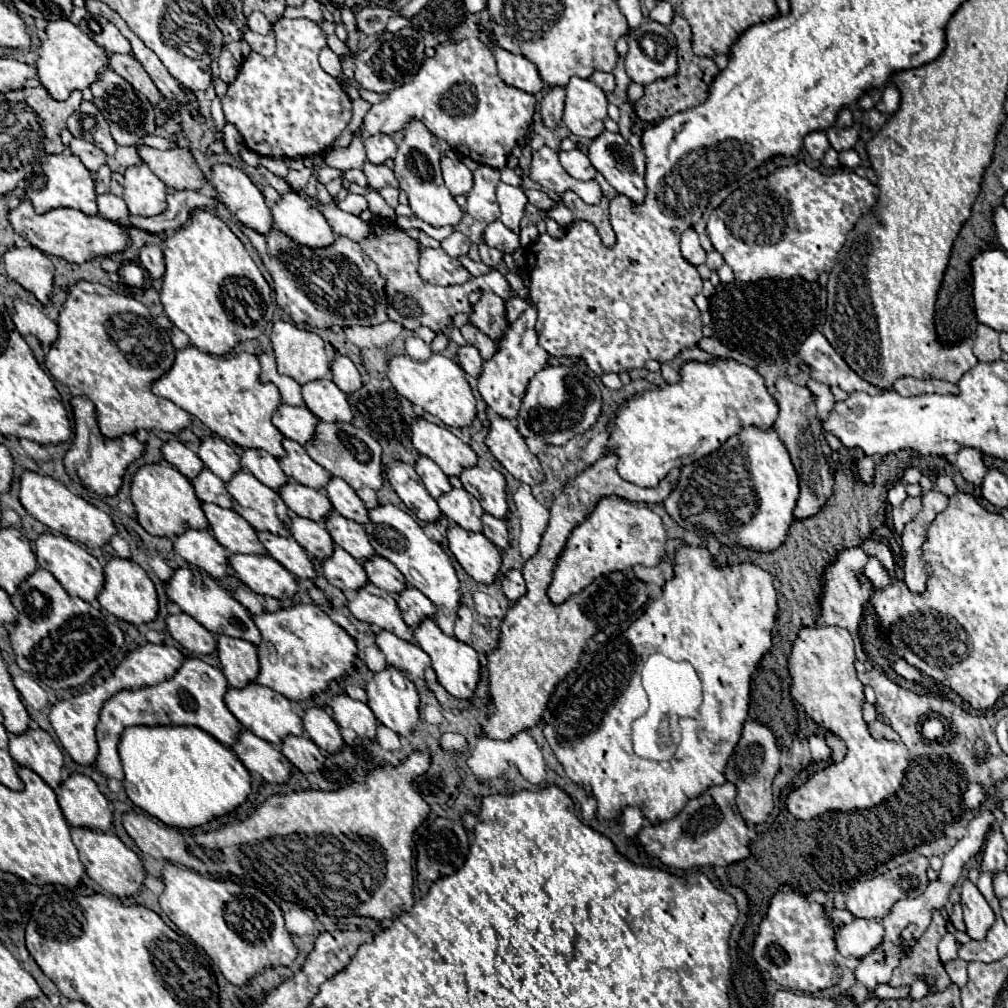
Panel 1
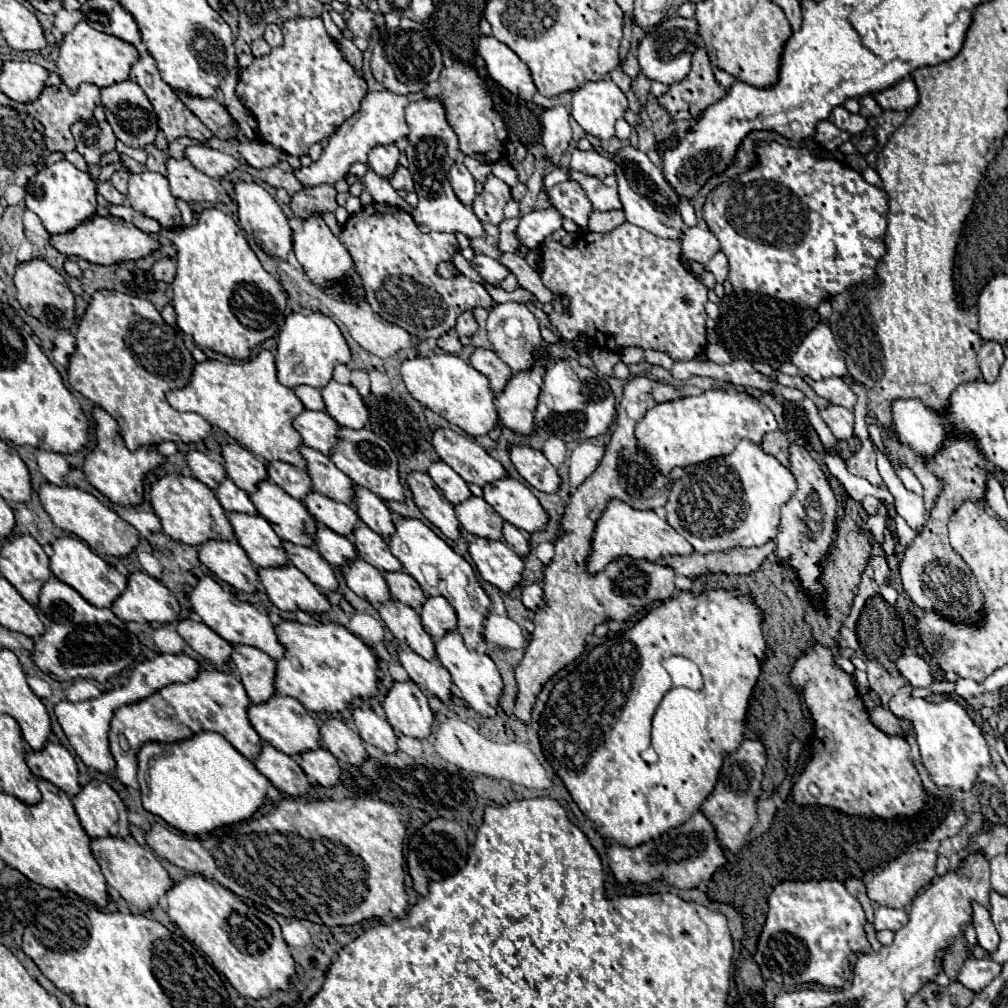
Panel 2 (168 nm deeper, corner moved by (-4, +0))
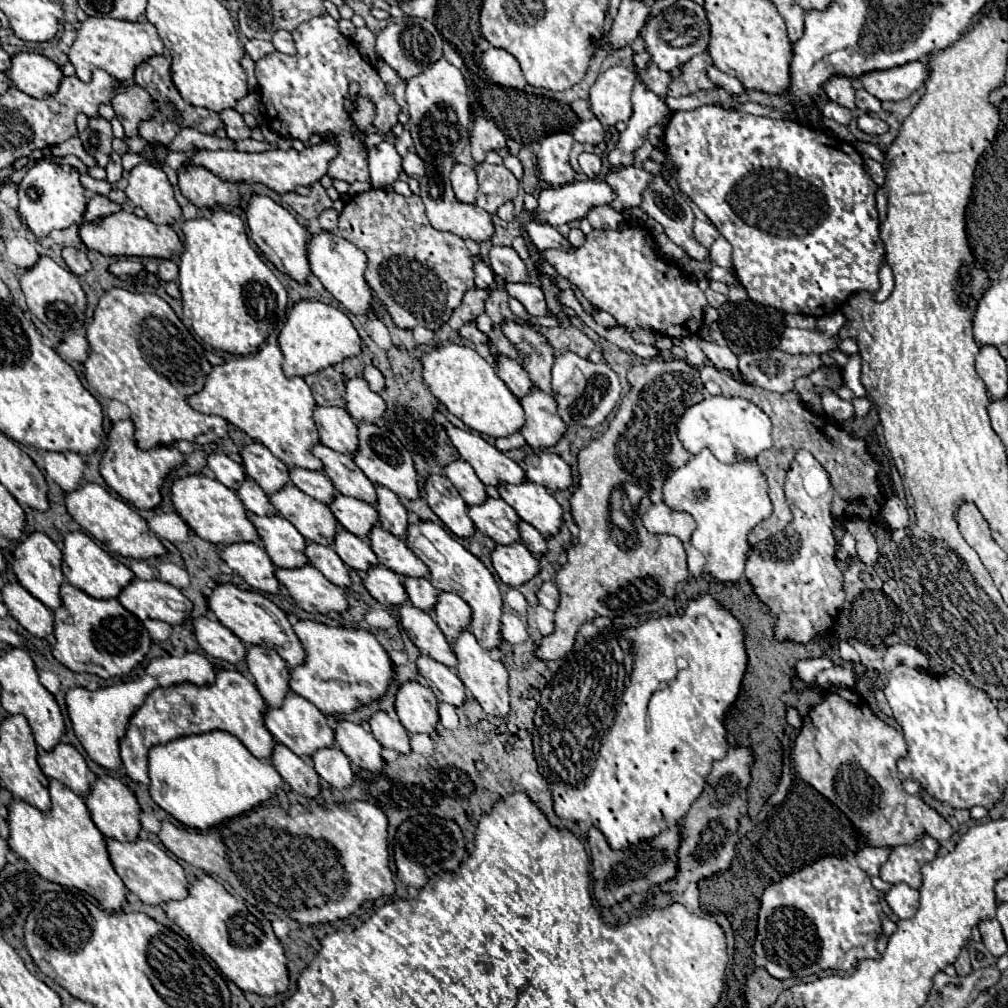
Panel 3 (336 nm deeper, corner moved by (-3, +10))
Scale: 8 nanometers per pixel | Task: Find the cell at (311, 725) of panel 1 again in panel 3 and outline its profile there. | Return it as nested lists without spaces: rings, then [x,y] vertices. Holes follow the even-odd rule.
[[[339,720],[335,726],[335,742],[359,768],[379,772],[379,768],[383,766],[381,744],[373,738],[371,732],[365,732],[359,724]]]

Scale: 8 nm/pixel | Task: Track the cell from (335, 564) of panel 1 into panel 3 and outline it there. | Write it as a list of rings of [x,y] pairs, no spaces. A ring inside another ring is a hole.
[[[371,566],[365,572],[363,584],[369,590],[369,594],[377,602],[385,604],[387,608],[399,606],[399,604],[403,604],[407,600],[401,576],[395,574],[393,570],[389,570],[389,568],[385,568],[385,566]]]

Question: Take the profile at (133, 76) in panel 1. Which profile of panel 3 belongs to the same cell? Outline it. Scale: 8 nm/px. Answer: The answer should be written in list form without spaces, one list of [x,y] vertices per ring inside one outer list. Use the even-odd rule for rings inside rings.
[[[151,56],[147,58],[145,62],[141,62],[135,70],[135,82],[139,86],[143,86],[151,98],[153,98],[153,104],[155,104],[155,116],[153,120],[149,122],[143,122],[139,126],[139,136],[145,138],[149,144],[153,142],[161,142],[161,144],[169,144],[177,132],[185,126],[191,126],[203,134],[213,134],[217,128],[223,126],[221,118],[217,112],[207,112],[207,108],[195,108],[191,104],[187,104],[179,92],[175,92],[175,86],[171,84],[171,70],[169,70],[169,64],[167,64],[167,58],[165,56]]]

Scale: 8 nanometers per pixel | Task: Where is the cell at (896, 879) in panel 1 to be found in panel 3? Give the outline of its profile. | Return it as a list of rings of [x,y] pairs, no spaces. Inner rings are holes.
[[[931,836],[915,840],[913,844],[895,846],[887,862],[879,868],[879,878],[889,884],[905,882],[911,888],[921,888],[921,866],[937,856],[939,846]]]

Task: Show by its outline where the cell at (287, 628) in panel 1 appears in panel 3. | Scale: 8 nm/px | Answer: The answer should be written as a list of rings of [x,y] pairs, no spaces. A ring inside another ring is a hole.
[[[297,620],[293,630],[305,648],[305,662],[289,672],[289,686],[295,694],[313,702],[323,714],[347,714],[369,704],[373,698],[385,696],[393,662],[371,632],[361,628],[347,630],[343,626],[325,626],[313,620]]]

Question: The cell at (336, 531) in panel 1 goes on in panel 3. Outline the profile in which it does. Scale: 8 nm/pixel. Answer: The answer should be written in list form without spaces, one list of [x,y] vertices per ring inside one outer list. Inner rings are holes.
[[[375,524],[369,532],[369,544],[377,554],[379,564],[401,576],[427,576],[427,566],[407,548],[407,544]]]

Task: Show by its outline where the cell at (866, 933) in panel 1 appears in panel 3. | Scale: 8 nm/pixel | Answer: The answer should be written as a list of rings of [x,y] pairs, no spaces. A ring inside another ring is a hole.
[[[907,884],[891,886],[891,890],[885,894],[885,900],[899,920],[909,920],[915,914],[915,908],[919,908],[919,892]]]

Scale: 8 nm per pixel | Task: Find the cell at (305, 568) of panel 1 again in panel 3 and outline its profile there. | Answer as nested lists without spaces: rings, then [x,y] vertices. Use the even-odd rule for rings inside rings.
[[[307,542],[305,554],[309,558],[309,564],[315,566],[335,586],[347,588],[351,584],[347,566],[343,564],[343,560],[337,556],[337,552],[331,546],[321,546],[321,544],[315,544],[315,542]]]

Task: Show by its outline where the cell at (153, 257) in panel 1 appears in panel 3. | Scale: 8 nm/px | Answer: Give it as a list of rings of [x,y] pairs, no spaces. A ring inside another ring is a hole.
[[[165,258],[159,260],[159,278],[161,280],[173,282],[173,280],[177,280],[177,272],[179,272],[179,268],[173,260],[165,260]]]

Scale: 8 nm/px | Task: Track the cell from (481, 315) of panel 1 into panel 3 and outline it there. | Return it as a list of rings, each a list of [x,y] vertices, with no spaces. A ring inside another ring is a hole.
[[[503,320],[501,330],[507,336],[507,340],[515,346],[515,350],[521,356],[521,366],[533,380],[537,388],[551,394],[551,368],[553,368],[553,346],[549,346],[547,338],[535,330],[535,324],[525,320],[523,324],[517,324],[513,320]]]

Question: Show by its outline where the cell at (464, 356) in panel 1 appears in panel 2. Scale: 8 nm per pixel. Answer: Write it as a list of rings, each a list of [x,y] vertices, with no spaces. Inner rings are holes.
[[[476,348],[472,358],[470,358],[470,364],[482,372],[488,380],[490,380],[490,386],[492,386],[492,392],[496,396],[502,394],[506,382],[512,378],[512,368],[510,366],[504,366],[504,362],[498,358],[498,354],[494,350],[484,350],[484,348]]]

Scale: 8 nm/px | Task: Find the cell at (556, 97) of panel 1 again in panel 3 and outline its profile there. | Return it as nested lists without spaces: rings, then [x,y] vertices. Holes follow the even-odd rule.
[[[555,132],[541,140],[537,152],[539,178],[549,186],[563,186],[575,180],[575,172],[569,166],[569,152],[575,144],[571,132]]]

